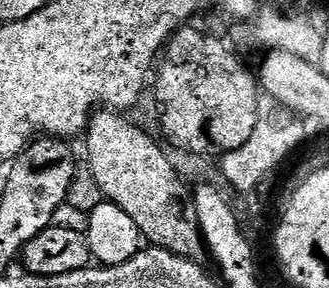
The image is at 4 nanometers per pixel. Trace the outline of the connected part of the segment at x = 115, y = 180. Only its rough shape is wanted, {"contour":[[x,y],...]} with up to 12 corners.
{"contour":[[99,111],[95,185],[156,249],[199,259],[188,182],[163,145]]}

